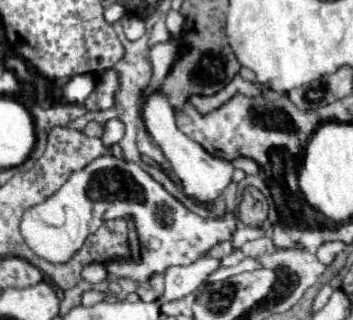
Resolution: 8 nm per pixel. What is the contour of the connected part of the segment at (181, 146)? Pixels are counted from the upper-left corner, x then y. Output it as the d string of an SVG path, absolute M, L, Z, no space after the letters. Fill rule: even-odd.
M156 91L154 95L150 95L150 99L146 101L146 105L142 107L142 119L146 123L146 131L150 133L150 137L154 139L154 143L162 149L164 157L170 161L174 175L178 177L178 181L182 183L184 193L204 205L212 205L222 191L230 185L232 181L232 163L220 157L210 155L202 145L194 143L190 137L186 137L178 127L176 127L176 119L174 119L174 111L170 107L170 103L166 101L166 97Z

